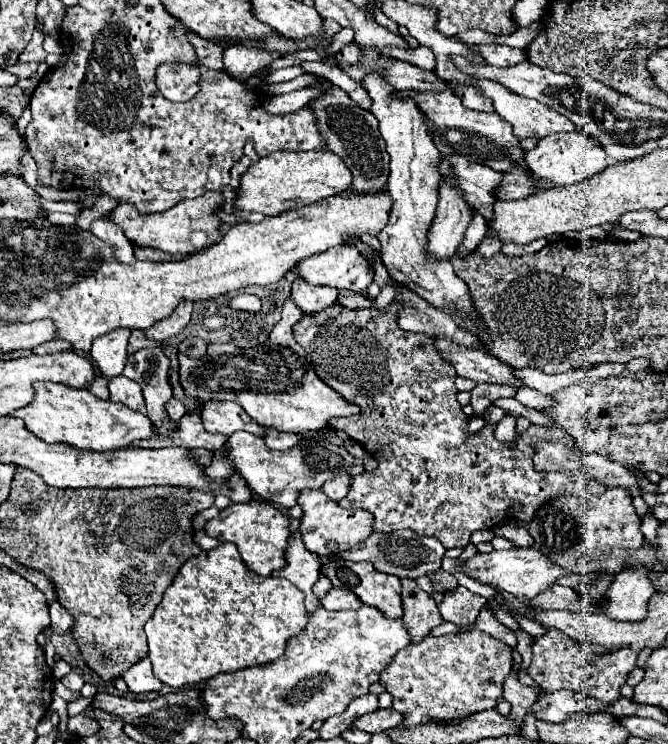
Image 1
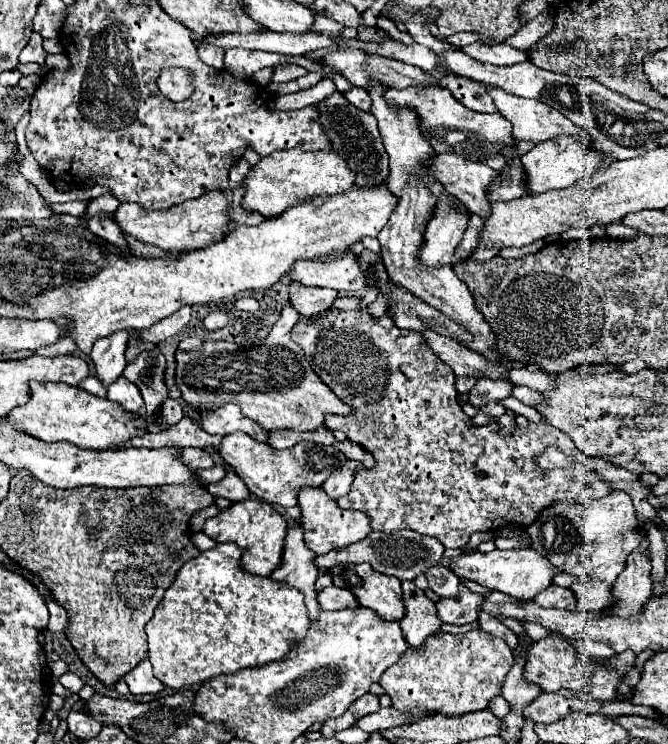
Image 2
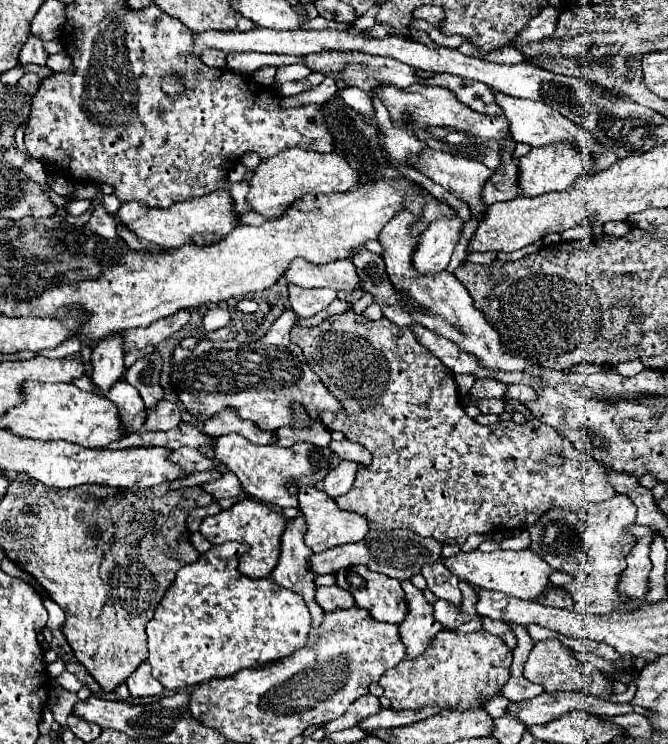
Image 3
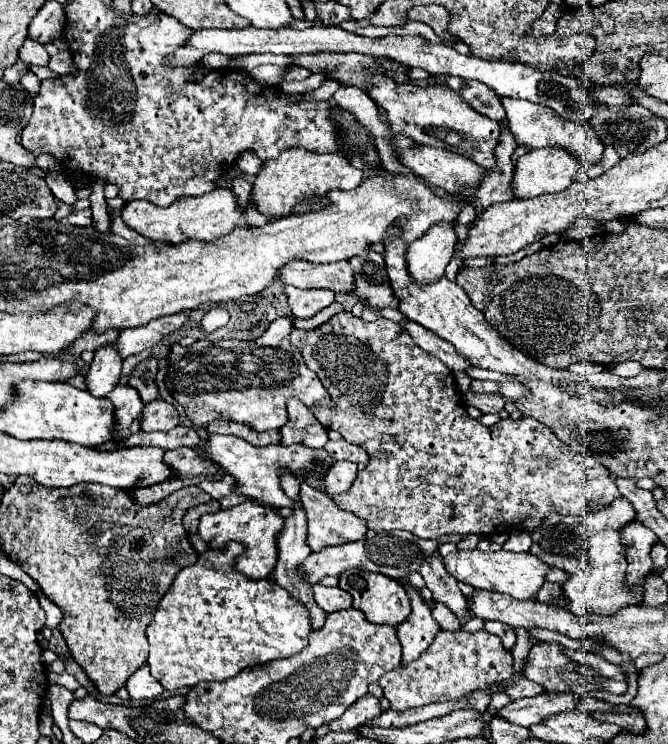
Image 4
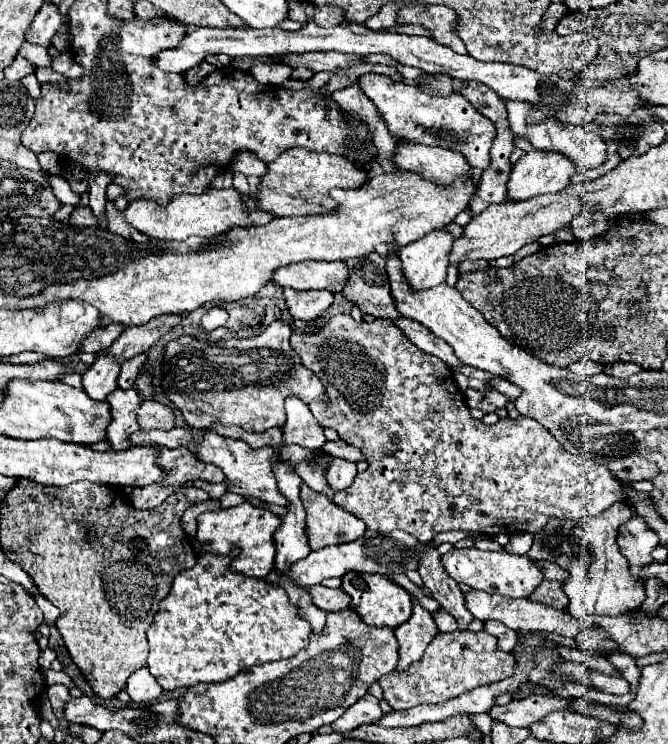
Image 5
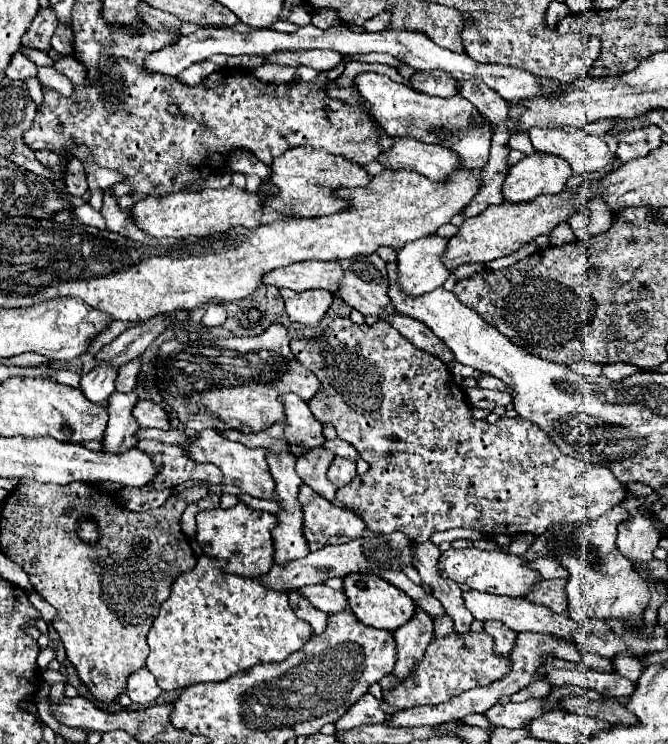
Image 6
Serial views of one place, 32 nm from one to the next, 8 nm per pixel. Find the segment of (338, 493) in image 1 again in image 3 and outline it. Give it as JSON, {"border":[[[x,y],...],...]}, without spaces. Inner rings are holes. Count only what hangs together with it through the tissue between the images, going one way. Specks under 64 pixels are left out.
{"border":[[[342,460],[334,470],[330,470],[328,478],[326,478],[324,484],[322,484],[322,490],[324,490],[330,498],[344,496],[344,494],[350,490],[352,482],[354,482],[356,470],[358,470],[358,464],[356,464],[356,462],[346,462],[346,460]]]}

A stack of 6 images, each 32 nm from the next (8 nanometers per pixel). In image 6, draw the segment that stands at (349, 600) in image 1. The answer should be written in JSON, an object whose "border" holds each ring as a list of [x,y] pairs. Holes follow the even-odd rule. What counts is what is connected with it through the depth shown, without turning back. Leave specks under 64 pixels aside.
{"border":[[[316,584],[316,586],[304,586],[300,588],[300,594],[306,596],[310,600],[310,604],[318,610],[324,610],[328,614],[340,612],[348,606],[348,598],[344,596],[342,590],[332,590],[324,584]]]}

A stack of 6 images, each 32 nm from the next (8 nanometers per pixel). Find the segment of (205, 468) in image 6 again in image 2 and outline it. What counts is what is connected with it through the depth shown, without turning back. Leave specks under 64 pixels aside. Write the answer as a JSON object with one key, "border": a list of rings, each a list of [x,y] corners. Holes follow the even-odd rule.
{"border":[[[184,448],[182,460],[184,460],[184,464],[188,464],[188,466],[194,468],[194,470],[210,468],[210,466],[214,464],[212,456],[210,456],[206,450],[202,450],[202,448]]]}

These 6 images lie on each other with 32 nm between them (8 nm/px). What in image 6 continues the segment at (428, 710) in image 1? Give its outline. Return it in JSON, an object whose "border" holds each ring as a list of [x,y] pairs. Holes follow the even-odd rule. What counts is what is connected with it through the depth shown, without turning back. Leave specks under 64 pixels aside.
{"border":[[[466,632],[464,636],[448,634],[440,640],[432,640],[426,654],[408,680],[392,680],[392,674],[380,680],[384,690],[384,700],[394,708],[412,708],[418,702],[446,702],[474,686],[490,684],[500,680],[500,676],[510,672],[510,656],[500,656],[494,652],[492,636],[486,632]]]}

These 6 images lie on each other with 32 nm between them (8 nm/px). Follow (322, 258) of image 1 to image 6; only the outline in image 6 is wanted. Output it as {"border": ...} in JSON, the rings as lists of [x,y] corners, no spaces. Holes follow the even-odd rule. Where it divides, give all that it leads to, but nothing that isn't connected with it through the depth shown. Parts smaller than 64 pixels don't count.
{"border":[[[296,262],[290,266],[282,266],[264,276],[264,284],[272,284],[278,288],[290,288],[296,292],[310,288],[324,288],[332,294],[340,290],[340,280],[344,270],[338,262]]]}

